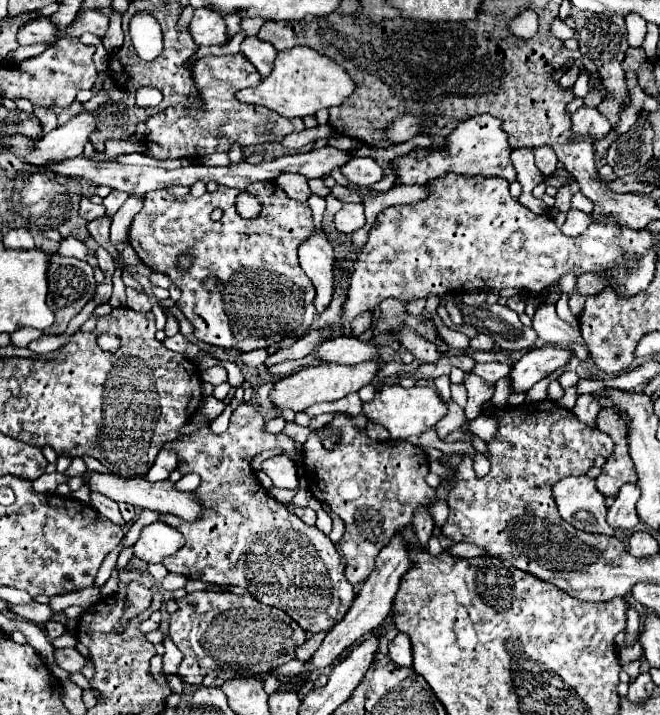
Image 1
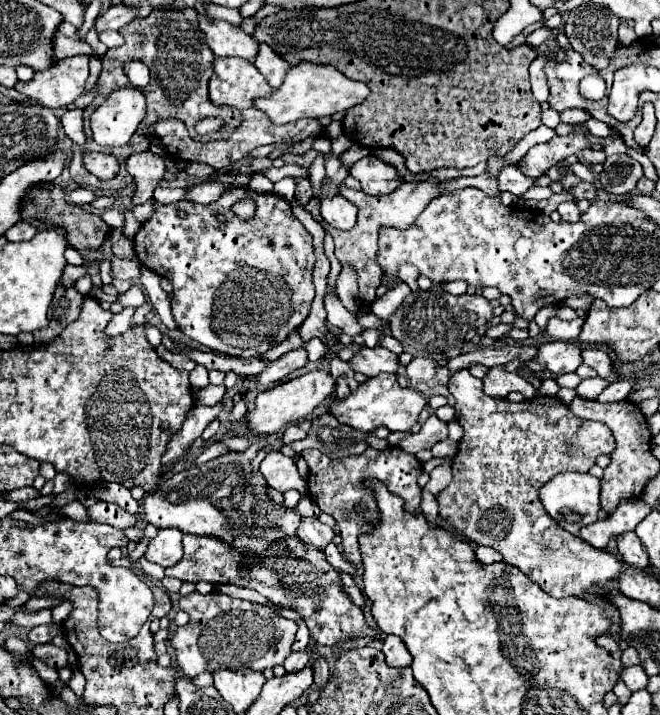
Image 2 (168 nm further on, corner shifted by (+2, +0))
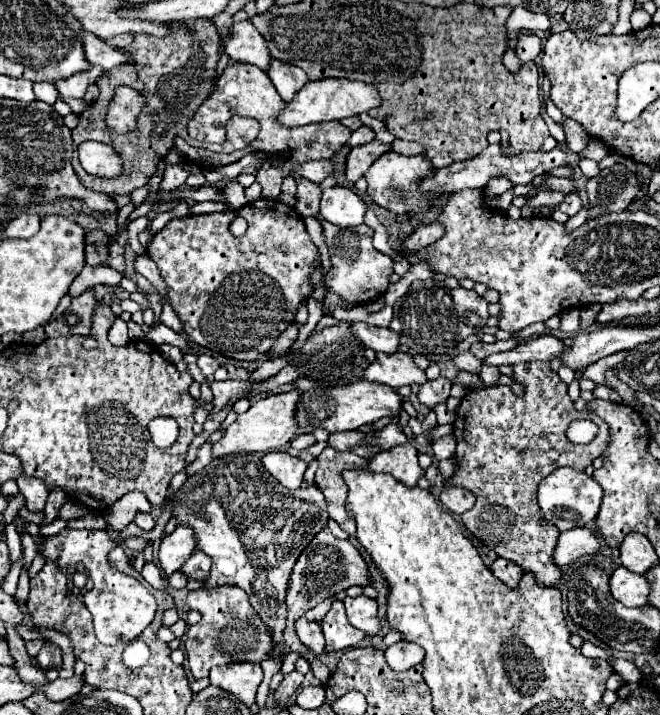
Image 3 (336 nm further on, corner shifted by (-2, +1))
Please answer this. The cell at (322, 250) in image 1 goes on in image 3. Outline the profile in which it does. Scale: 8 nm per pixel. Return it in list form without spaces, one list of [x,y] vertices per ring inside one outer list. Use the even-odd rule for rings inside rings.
[[[349,322],[349,330],[371,350],[375,352],[385,352],[393,354],[397,352],[399,346],[399,336],[391,332],[389,328],[379,328],[379,326],[369,326],[365,322]]]

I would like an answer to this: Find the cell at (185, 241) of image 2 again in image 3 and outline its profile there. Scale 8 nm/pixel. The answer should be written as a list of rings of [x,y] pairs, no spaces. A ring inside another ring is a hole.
[[[267,198],[245,204],[239,210],[173,218],[151,238],[147,254],[167,282],[169,302],[179,314],[189,340],[235,360],[257,360],[273,346],[277,336],[295,320],[301,300],[311,294],[311,274],[319,268],[317,246],[311,242],[303,218],[297,216],[295,208]],[[235,214],[249,222],[249,232],[241,238],[229,232],[229,222]]]

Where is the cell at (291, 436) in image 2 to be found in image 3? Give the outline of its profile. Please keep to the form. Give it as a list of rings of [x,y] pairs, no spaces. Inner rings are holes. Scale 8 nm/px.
[[[299,434],[299,436],[295,436],[295,438],[291,440],[291,448],[305,450],[305,448],[313,446],[315,442],[317,442],[317,440],[315,440],[315,436],[313,436],[313,434]]]

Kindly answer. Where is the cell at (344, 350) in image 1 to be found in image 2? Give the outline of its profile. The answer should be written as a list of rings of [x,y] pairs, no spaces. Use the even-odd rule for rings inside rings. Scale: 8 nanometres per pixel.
[[[375,347],[375,349],[359,349],[357,355],[349,361],[353,371],[359,371],[367,377],[375,377],[379,373],[393,373],[397,375],[399,371],[399,359],[395,353],[391,353],[385,347]]]

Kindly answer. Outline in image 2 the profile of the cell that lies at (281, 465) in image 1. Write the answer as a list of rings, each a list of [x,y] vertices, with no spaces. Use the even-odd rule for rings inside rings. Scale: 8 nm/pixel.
[[[271,451],[267,457],[261,461],[259,471],[267,479],[269,487],[285,493],[289,489],[299,489],[305,491],[305,483],[297,473],[297,465],[291,457],[285,457],[281,451]]]

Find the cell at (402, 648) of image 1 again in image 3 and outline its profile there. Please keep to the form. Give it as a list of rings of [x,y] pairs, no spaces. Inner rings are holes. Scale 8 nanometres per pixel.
[[[397,642],[385,650],[385,660],[393,670],[409,670],[423,660],[425,652],[411,642]]]

